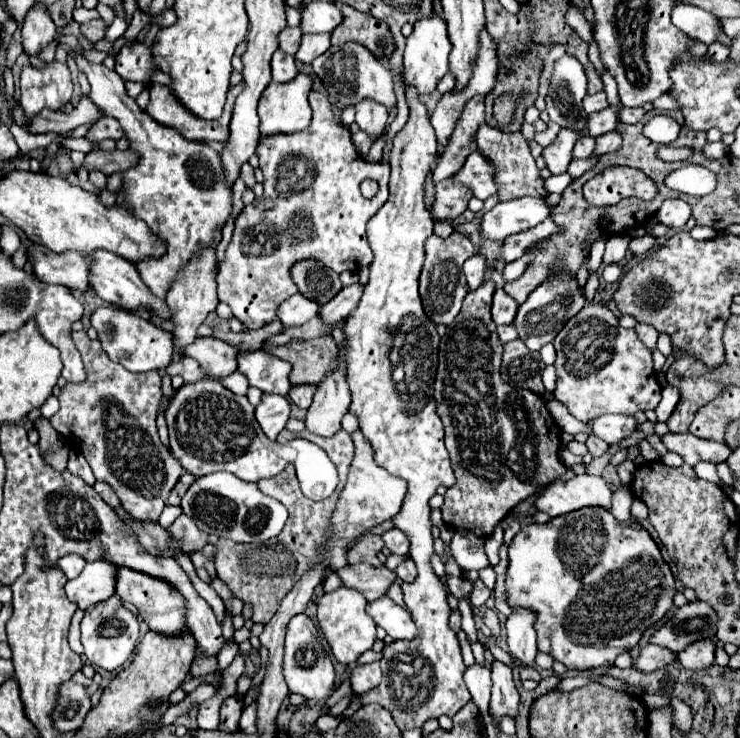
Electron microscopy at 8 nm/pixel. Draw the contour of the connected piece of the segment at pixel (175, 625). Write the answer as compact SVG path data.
M117 567L117 595L131 605L137 607L139 617L149 625L151 631L163 633L163 635L173 635L173 633L183 633L189 631L185 625L185 599L179 597L179 593L173 593L165 581L153 579L145 573L135 573L131 569Z

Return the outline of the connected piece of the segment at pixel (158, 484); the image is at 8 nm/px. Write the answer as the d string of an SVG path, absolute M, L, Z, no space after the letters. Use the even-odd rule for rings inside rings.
M85 331L71 333L77 349L81 351L87 381L85 383L67 383L65 389L59 395L61 409L49 419L53 429L73 447L77 449L91 465L97 481L103 481L113 487L117 493L121 505L137 519L153 519L157 521L169 493L173 491L173 485L177 485L179 477L185 473L181 469L181 463L169 453L169 447L165 447L159 441L157 435L157 409L161 403L161 377L157 371L147 373L129 373L123 365L117 365L115 361L109 361L107 353L101 349L101 343L95 339L89 339Z

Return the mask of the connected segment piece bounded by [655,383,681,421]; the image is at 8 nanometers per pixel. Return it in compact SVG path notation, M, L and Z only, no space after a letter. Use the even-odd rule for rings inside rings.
M667 383L663 387L663 397L661 397L661 401L659 401L657 409L655 409L659 421L667 421L669 419L669 415L675 411L675 405L679 403L679 397L681 397L681 393L679 393L679 389L675 385Z

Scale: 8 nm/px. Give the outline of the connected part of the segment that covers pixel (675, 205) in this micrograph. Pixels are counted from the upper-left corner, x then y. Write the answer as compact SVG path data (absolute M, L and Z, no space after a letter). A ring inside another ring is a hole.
M667 199L657 211L659 223L667 225L671 229L685 227L689 217L691 217L691 207L685 201L681 201L681 199Z

